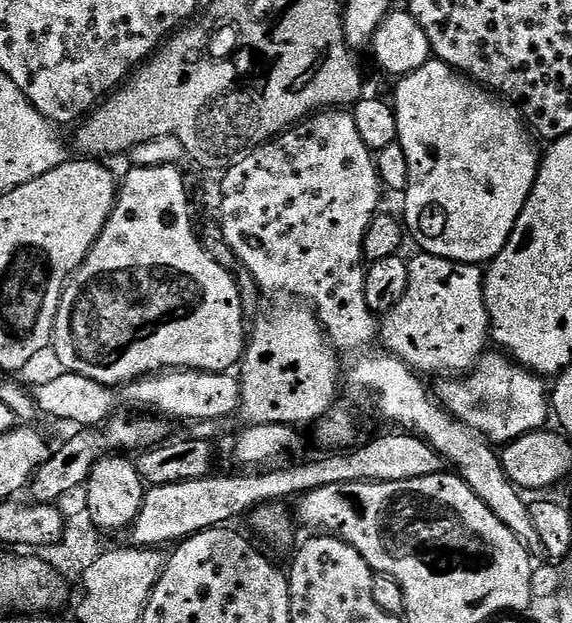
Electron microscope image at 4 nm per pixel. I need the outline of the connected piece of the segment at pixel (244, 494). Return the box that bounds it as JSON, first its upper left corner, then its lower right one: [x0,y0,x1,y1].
[128,431,446,547]

